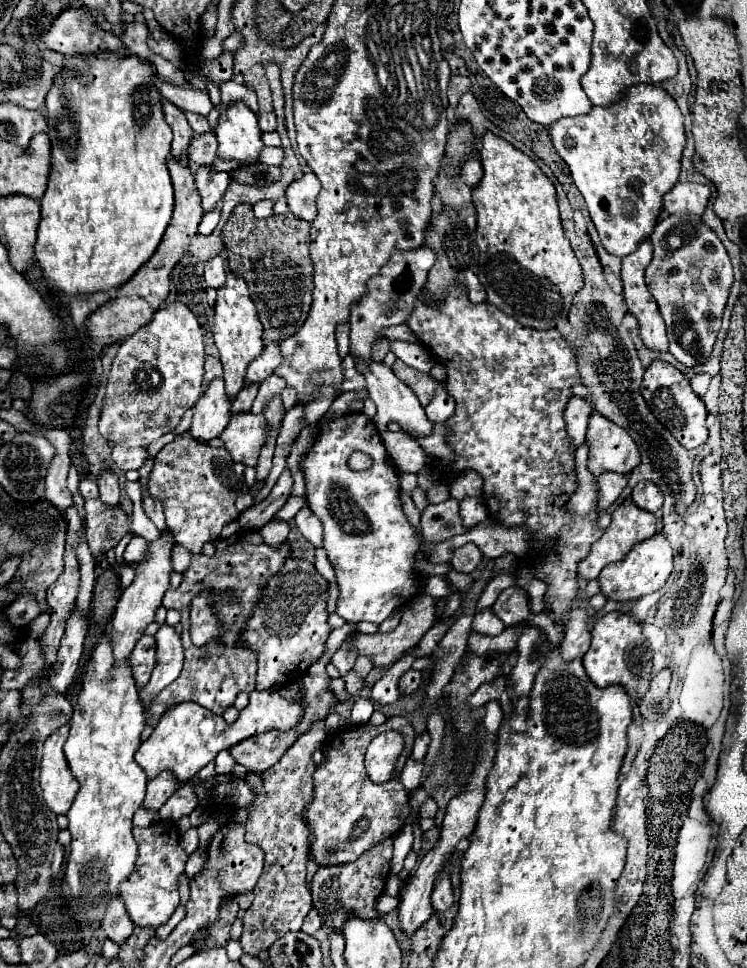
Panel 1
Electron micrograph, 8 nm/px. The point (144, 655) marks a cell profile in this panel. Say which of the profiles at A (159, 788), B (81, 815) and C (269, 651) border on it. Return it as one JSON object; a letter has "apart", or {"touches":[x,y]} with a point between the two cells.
{"A":"apart","B":{"touches":[132,673]},"C":"apart"}

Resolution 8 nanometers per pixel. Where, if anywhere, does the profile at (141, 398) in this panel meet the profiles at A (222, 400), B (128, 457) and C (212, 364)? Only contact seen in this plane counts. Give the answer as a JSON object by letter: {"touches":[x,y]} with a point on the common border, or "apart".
{"A":{"touches":[197,400]},"B":{"touches":[128,447]},"C":{"touches":[203,373]}}

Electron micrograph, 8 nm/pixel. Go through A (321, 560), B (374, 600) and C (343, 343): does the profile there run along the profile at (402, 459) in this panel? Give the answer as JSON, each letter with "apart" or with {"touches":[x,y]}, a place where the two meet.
{"A":"apart","B":{"touches":[387,452]},"C":"apart"}

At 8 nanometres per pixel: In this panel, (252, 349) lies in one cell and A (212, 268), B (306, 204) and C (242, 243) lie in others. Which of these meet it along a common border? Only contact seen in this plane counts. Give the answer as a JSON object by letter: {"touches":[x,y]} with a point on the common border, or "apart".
{"A":{"touches":[224,281]},"B":"apart","C":{"touches":[252,301]}}

